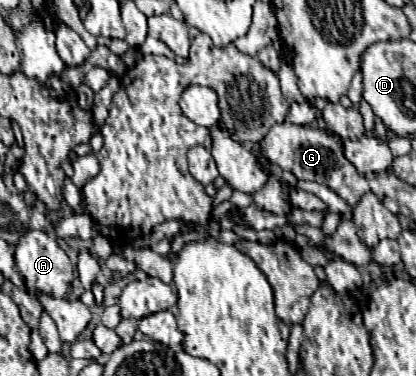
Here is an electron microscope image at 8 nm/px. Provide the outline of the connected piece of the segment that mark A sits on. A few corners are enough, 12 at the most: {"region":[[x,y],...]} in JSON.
{"region":[[28,231],[16,245],[26,287],[66,297],[74,267],[56,237]]}

